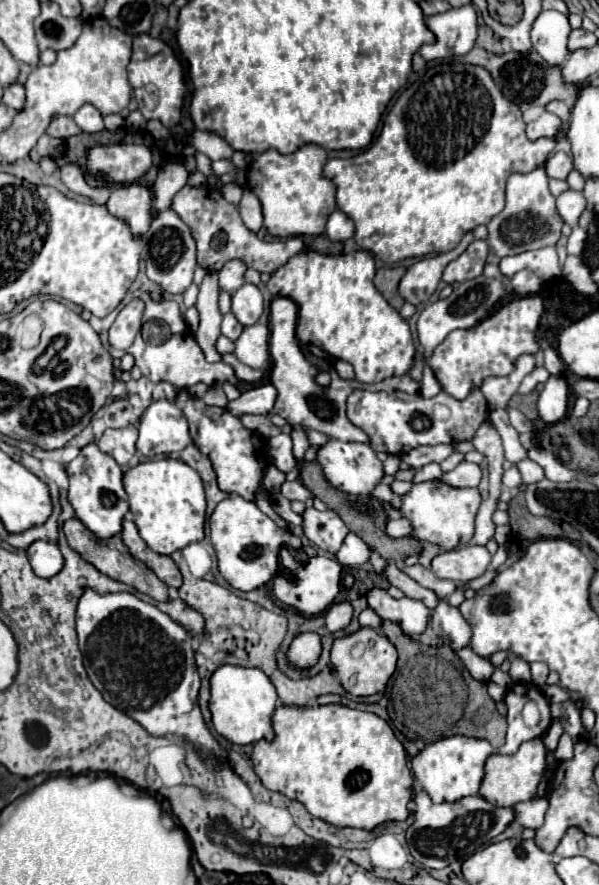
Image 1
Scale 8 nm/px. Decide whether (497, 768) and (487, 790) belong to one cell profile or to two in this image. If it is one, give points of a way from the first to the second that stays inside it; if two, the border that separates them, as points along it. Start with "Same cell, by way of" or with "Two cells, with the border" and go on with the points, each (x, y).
Same cell, by way of (494, 781)

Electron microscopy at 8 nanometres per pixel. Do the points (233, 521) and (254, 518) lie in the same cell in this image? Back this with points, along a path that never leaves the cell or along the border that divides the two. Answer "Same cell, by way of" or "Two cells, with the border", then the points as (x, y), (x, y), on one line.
Same cell, by way of (245, 509)

